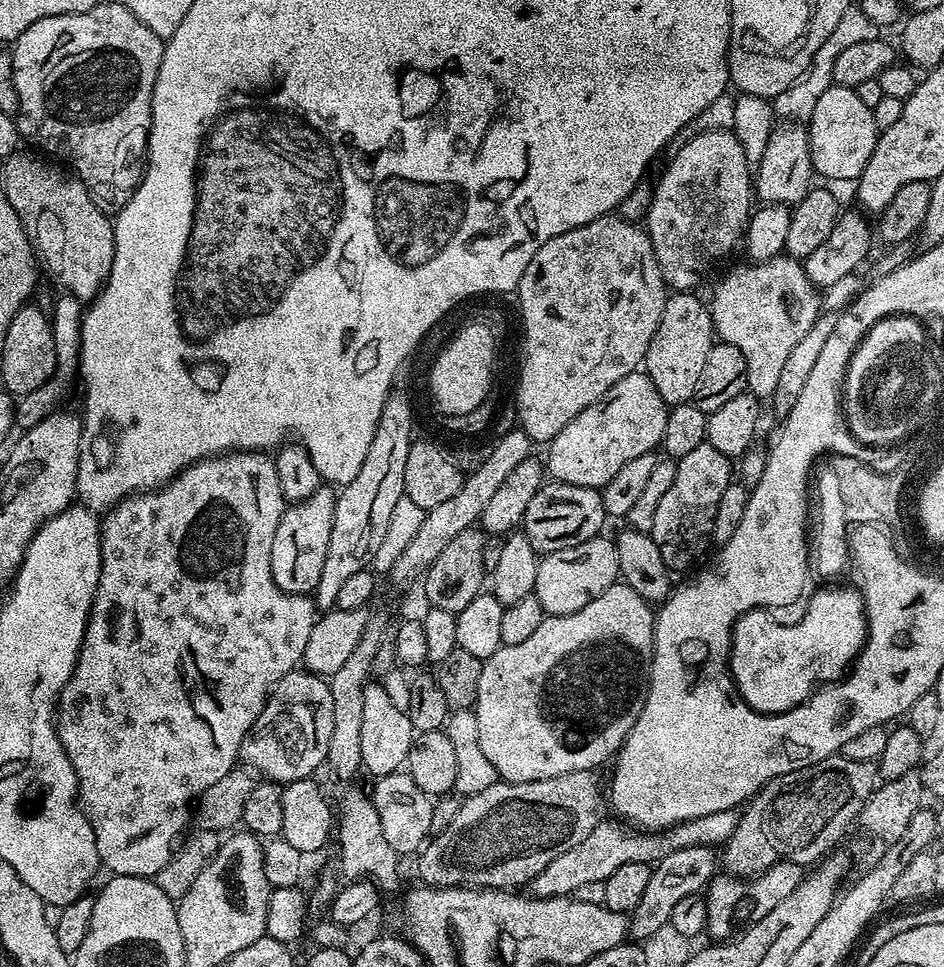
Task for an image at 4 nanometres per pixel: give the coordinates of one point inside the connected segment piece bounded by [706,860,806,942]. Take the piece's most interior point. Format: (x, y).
(732, 903)

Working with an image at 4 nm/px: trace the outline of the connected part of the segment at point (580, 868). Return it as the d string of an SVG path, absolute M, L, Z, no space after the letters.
M735 811L719 812L718 814L708 814L697 820L687 820L685 824L677 824L674 828L659 832L637 830L631 826L625 826L615 819L612 819L613 821L608 820L608 818L601 819L600 823L594 826L594 830L590 830L590 834L586 834L586 838L582 838L582 842L578 842L578 846L566 850L566 854L558 854L558 858L554 858L554 862L550 862L550 866L546 866L546 870L542 870L542 874L535 876L526 886L527 891L538 898L572 896L579 893L576 891L583 884L603 885L604 880L610 878L610 874L614 874L614 870L618 870L618 866L626 866L626 862L642 862L652 866L666 854L670 854L674 850L682 850L686 846L702 846L703 844L722 846L728 841L730 834L734 834L737 819L738 816Z

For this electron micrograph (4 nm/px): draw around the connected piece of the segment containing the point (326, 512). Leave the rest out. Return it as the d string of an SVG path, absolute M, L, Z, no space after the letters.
M321 486L307 496L305 500L289 503L285 507L282 518L278 522L278 530L274 530L274 546L270 558L270 570L274 574L274 582L278 582L278 586L283 592L298 594L299 596L315 593L318 582L322 578L322 566L326 562L326 550L330 546L330 530L334 526L336 498L337 493L331 487Z

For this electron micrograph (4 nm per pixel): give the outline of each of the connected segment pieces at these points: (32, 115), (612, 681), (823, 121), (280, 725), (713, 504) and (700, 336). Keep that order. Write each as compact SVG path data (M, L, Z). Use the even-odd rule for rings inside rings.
M115 2L96 3L90 10L82 14L62 14L54 18L42 18L42 22L34 22L30 30L22 33L11 45L12 65L14 66L14 90L18 90L18 102L20 110L16 113L16 125L21 137L32 144L37 144L41 153L55 158L57 161L69 160L76 169L75 175L85 184L89 194L101 211L107 214L115 214L126 206L126 202L132 193L140 187L140 179L144 177L146 167L146 153L148 151L148 131L152 125L152 99L154 98L154 86L158 78L158 66L162 66L162 54L164 53L165 41L150 26L138 22L126 6L118 6Z
M617 582L611 584L606 590L602 590L602 594L598 594L598 598L594 598L594 602L586 602L586 606L582 606L582 610L574 610L574 614L565 616L545 615L542 626L538 626L538 630L534 630L534 635L530 638L518 642L518 646L501 644L494 654L490 654L490 658L483 661L474 711L478 718L478 743L482 745L486 759L494 766L497 777L501 781L517 784L518 782L534 782L542 778L554 778L558 774L566 774L574 770L590 772L599 769L599 764L606 763L605 765L607 765L624 747L630 730L634 730L634 722L638 722L638 714L642 714L644 693L648 690L646 665L652 655L655 625L653 605L644 600L642 594L630 590L630 586Z
M828 88L815 103L806 127L812 166L817 177L849 182L860 179L862 170L866 170L866 162L870 162L870 154L874 154L878 129L871 108L867 108L862 98L858 98L855 88Z
M297 670L286 674L278 681L268 701L264 703L264 709L258 714L251 732L240 747L240 760L249 769L261 772L263 779L275 782L281 786L295 780L307 780L313 775L316 767L323 765L328 759L330 750L330 738L334 734L334 697L330 694L330 683L323 676L316 676L307 670Z
M707 441L677 461L674 485L666 490L665 497L658 502L650 533L662 555L663 564L670 572L688 569L705 552L707 544L711 543L719 499L734 476L734 468L730 464L731 459Z
M676 290L669 295L658 322L658 330L654 330L654 338L650 338L650 346L644 355L643 371L647 372L650 382L654 382L654 390L662 394L662 402L669 406L689 403L695 397L700 375L706 367L706 357L710 355L714 343L711 307L705 301L703 304L696 294L692 290Z

